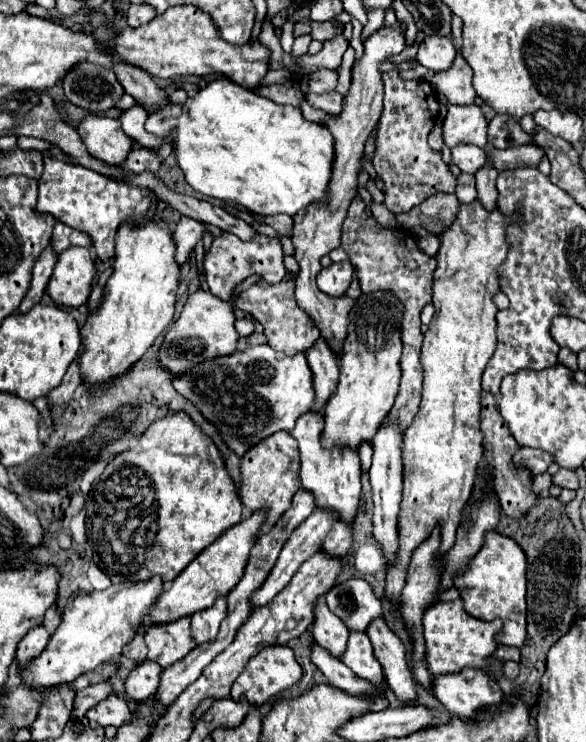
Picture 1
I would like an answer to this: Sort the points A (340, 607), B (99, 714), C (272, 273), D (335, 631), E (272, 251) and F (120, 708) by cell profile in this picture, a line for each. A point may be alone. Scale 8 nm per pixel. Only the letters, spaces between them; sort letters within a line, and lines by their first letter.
A
B F
C E
D

